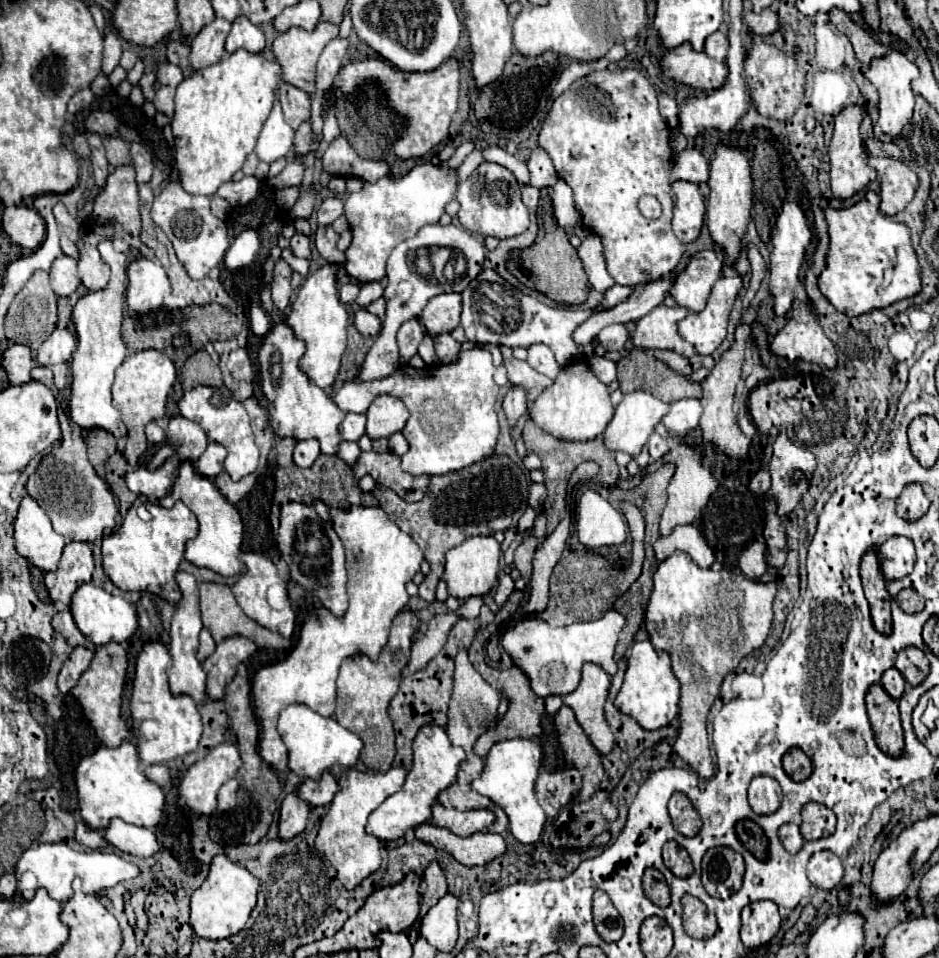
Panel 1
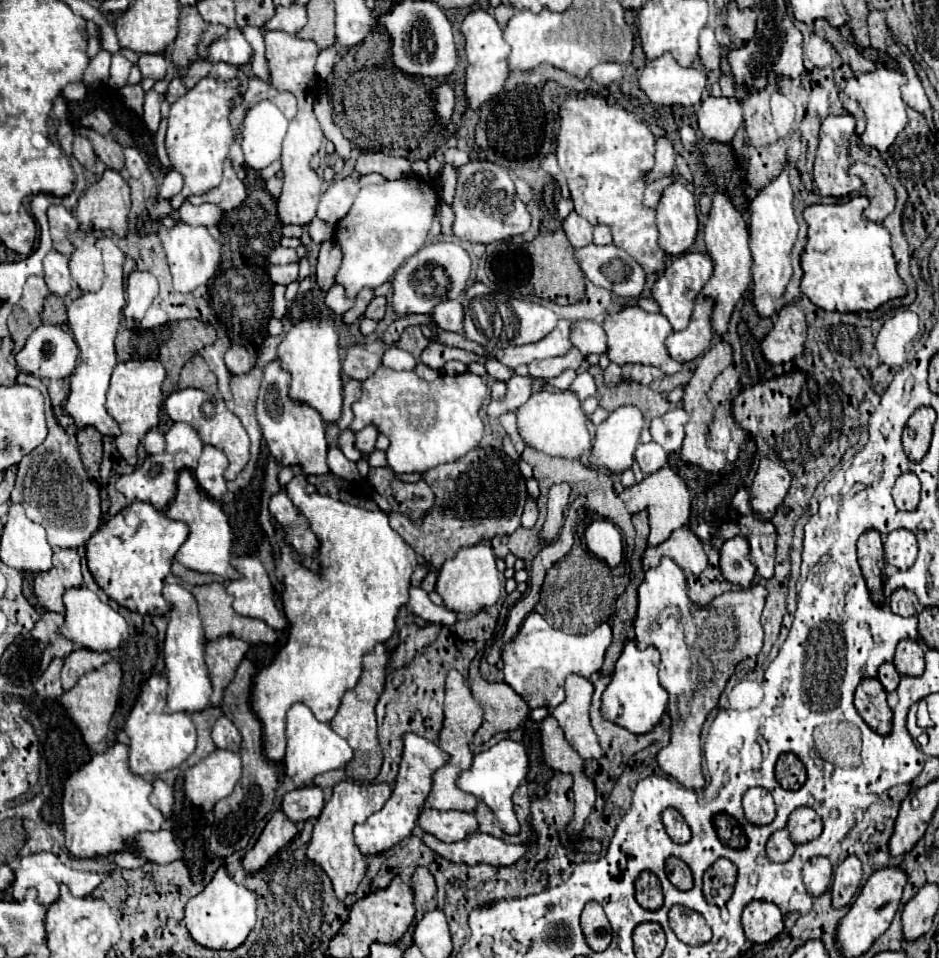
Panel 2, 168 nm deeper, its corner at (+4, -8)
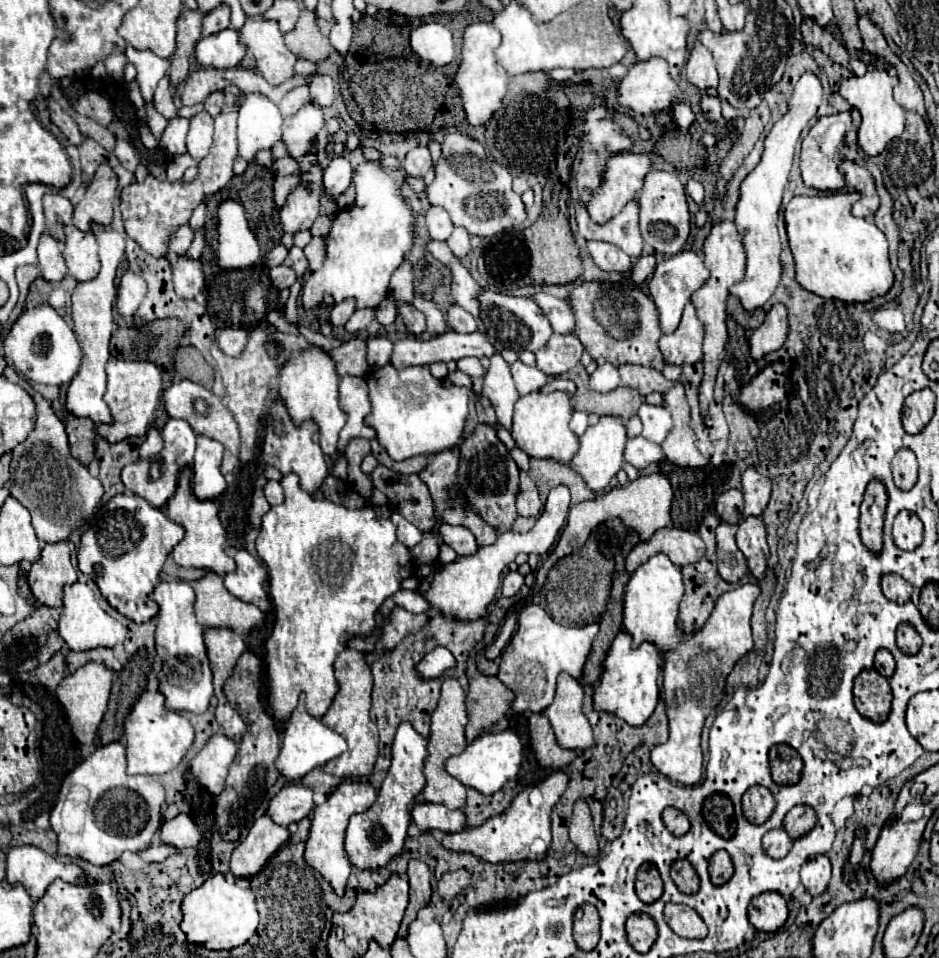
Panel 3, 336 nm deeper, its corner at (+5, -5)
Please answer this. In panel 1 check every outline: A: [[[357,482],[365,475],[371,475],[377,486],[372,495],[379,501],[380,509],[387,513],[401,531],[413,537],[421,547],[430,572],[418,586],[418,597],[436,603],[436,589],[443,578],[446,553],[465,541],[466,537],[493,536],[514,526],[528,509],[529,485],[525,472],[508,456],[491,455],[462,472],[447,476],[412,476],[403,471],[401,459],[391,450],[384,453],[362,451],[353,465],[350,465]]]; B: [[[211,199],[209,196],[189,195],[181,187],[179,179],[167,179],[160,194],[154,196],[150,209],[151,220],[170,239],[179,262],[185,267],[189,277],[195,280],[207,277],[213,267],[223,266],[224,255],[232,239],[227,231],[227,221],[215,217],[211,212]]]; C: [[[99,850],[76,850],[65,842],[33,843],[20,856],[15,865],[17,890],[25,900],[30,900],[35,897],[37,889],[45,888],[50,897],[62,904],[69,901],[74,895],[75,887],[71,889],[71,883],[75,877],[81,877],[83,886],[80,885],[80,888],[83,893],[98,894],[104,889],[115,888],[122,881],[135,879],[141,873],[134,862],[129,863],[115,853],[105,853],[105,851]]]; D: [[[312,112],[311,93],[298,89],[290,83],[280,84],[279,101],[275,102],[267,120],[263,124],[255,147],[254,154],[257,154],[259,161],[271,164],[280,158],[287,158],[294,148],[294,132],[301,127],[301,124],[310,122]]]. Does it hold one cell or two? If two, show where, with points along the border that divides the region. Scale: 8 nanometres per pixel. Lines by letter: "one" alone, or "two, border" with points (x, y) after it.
A: two, border (430, 478), (428, 489), (415, 501), (405, 500), (394, 490), (377, 484)
B: one
C: one
D: two, border (279, 101), (283, 119), (293, 132)

